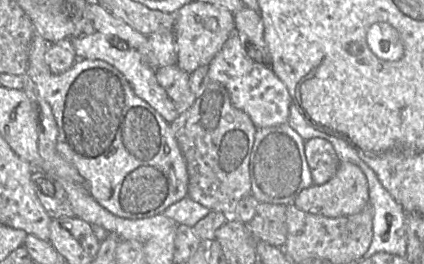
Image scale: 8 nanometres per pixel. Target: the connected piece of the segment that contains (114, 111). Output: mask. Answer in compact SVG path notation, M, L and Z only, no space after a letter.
M34 34L29 51L27 76L31 79L36 89L37 96L44 99L51 107L58 134L56 148L59 154L72 164L79 174L85 179L90 195L104 209L115 216L128 219L141 219L162 214L168 207L187 196L188 173L185 159L168 123L154 108L139 98L133 91L126 77L114 66L103 60L78 59L68 70L61 74L51 73L45 62L45 54L50 43L39 35Z

